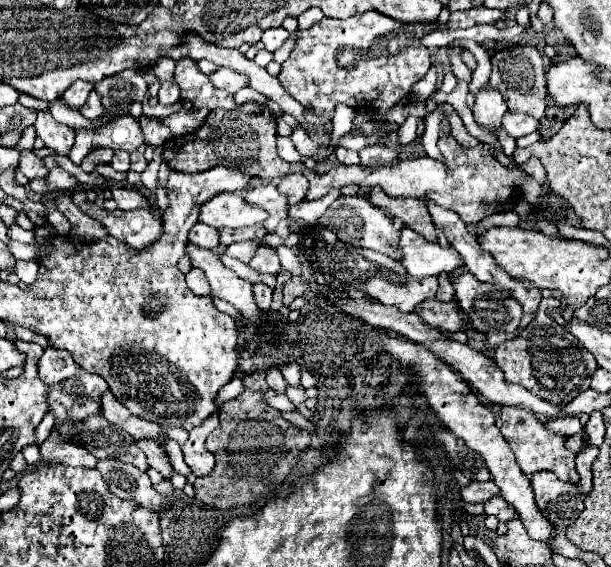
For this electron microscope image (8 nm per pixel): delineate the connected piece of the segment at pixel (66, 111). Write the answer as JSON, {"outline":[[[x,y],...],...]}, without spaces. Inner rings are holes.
{"outline":[[[57,98],[57,100],[53,100],[51,104],[49,104],[49,112],[53,114],[53,118],[57,120],[57,122],[61,122],[61,124],[67,124],[67,126],[71,126],[71,128],[81,128],[81,126],[85,126],[85,128],[95,128],[95,126],[99,126],[99,124],[105,124],[105,120],[99,120],[99,122],[89,122],[85,116],[81,116],[75,108],[69,108],[61,98]]]}

